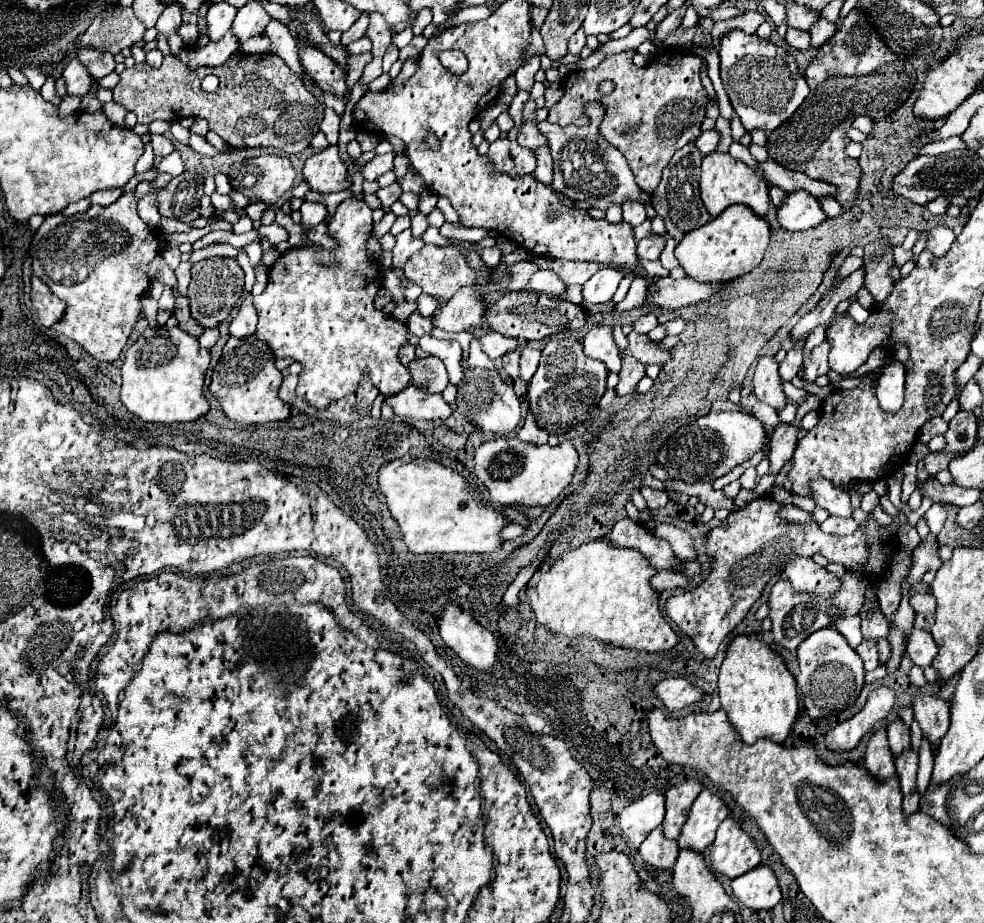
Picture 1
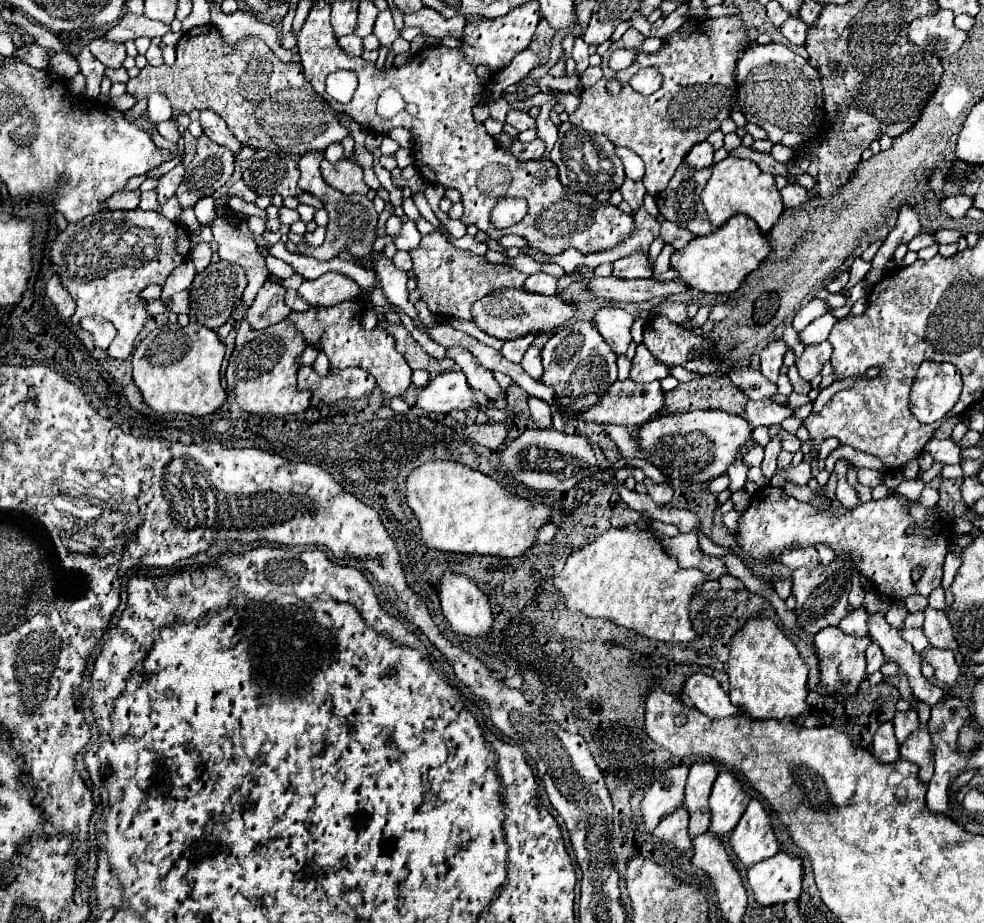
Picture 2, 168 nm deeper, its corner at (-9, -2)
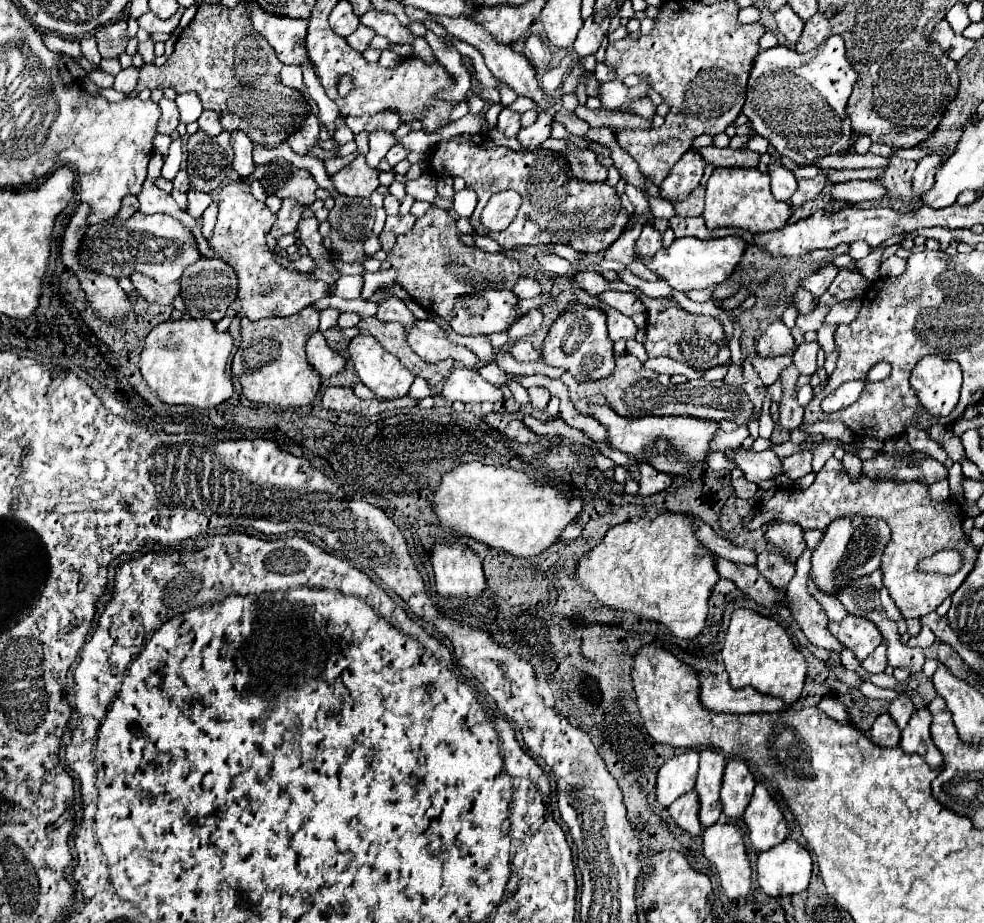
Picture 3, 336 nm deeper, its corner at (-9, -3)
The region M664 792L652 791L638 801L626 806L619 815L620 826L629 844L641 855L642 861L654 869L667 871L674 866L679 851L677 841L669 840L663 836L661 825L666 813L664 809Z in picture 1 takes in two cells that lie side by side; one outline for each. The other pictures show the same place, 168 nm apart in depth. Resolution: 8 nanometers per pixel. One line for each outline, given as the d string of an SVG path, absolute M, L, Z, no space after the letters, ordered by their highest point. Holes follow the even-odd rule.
M652 791L626 806L619 815L620 826L629 844L639 850L649 833L663 824L664 792Z
M661 826L653 829L641 843L639 850L642 861L654 869L667 871L674 866L679 851L677 841L663 836Z

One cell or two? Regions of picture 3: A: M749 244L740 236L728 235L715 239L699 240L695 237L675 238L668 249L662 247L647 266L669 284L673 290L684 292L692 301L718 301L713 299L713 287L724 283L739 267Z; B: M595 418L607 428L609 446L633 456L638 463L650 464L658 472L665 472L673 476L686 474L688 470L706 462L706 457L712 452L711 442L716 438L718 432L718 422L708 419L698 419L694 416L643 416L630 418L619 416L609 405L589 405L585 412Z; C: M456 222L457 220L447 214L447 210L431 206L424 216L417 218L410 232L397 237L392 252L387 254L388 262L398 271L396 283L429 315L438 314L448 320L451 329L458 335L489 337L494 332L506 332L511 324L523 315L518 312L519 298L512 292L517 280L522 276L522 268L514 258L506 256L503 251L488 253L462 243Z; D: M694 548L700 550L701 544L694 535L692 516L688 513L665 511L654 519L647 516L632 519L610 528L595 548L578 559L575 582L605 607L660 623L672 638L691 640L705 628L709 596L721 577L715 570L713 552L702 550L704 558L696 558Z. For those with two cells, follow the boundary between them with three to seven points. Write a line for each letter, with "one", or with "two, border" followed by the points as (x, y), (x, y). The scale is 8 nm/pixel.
A: two, border (712, 287), (692, 289), (685, 293)
B: one
C: two, border (511, 290), (482, 289), (460, 295), (454, 301), (450, 312), (450, 320)
D: one

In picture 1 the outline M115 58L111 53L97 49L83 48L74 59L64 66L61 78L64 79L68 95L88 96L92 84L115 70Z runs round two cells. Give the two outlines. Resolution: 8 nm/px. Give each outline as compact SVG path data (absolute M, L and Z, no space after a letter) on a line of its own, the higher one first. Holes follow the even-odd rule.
M83 48L77 52L77 59L85 66L86 73L94 82L115 70L115 58L111 53L97 51L97 49Z
M77 56L70 59L69 63L64 66L60 77L64 79L67 94L78 95L81 98L90 95L89 90L95 83L89 73L86 73L85 66L80 63Z

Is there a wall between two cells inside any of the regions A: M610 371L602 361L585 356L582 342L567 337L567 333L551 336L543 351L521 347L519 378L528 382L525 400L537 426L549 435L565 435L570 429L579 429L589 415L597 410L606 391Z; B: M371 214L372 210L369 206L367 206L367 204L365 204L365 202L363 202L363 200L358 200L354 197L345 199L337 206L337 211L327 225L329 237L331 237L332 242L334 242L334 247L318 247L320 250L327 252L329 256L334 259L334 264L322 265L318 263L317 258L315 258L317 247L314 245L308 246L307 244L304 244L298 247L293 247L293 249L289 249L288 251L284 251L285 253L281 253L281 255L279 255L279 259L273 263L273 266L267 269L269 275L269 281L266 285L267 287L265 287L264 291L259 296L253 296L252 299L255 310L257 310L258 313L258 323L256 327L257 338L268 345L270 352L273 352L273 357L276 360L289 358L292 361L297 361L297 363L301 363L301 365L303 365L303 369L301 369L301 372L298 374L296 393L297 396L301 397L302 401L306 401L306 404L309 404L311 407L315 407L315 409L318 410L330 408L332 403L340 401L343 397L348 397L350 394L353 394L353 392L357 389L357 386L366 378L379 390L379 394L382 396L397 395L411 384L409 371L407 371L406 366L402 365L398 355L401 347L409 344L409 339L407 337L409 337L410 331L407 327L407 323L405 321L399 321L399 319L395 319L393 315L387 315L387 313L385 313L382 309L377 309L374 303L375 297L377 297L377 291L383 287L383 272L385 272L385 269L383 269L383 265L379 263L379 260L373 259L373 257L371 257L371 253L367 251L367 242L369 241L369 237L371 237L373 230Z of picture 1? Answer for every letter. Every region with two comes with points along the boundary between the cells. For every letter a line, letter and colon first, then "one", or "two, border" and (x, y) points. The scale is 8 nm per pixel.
A: two, border (542, 351), (536, 371), (528, 382)
B: one

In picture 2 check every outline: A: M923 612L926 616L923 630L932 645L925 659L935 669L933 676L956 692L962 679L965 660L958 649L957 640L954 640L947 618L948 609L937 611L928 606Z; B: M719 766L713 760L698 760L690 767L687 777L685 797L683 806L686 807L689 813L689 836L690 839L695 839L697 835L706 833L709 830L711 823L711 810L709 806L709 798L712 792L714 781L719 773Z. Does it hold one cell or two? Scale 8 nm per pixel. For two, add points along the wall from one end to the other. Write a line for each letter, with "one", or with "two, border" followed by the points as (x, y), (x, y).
A: two, border (932, 647), (949, 648), (953, 652), (956, 664), (961, 669)
B: one

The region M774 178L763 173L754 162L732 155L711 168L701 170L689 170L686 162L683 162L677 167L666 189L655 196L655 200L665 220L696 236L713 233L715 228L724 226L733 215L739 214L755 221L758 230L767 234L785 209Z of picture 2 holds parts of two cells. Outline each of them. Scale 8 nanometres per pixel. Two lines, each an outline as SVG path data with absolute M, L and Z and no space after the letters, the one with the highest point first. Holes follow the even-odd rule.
M728 155L726 159L711 166L712 176L702 192L702 204L708 214L708 219L715 228L720 228L733 215L746 215L755 221L760 232L767 234L780 218L783 209L782 196L776 187L774 176L763 173L758 165L750 160L734 158Z
M686 162L681 163L674 172L674 175L672 179L670 179L666 189L658 193L658 196L655 196L658 209L664 216L664 219L679 225L696 236L706 236L713 233L715 231L715 227L708 219L708 214L702 204L701 198L702 192L711 176L711 168L689 170Z

